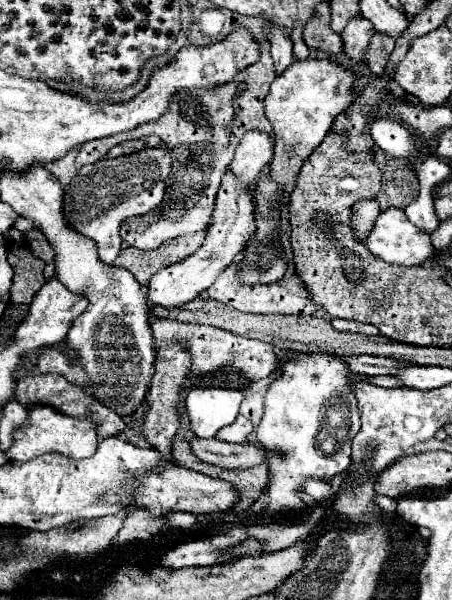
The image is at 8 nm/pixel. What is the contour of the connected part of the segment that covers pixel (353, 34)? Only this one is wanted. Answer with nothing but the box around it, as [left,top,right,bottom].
[343,17,373,71]

